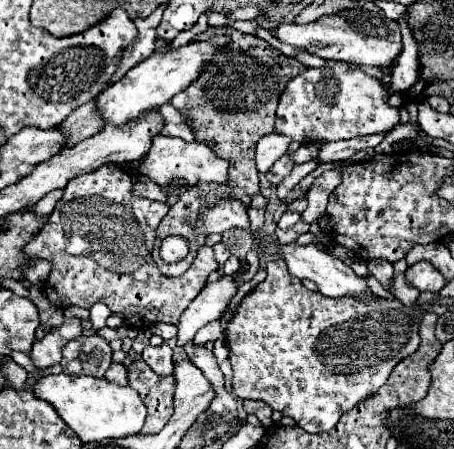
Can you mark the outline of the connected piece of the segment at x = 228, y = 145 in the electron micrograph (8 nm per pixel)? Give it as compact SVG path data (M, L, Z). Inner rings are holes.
M208 27L194 39L212 37L228 37L230 43L224 49L220 49L220 53L212 57L212 63L206 65L204 73L200 73L200 77L192 81L192 85L186 87L182 93L174 95L170 103L180 113L184 113L194 137L202 143L214 143L212 151L216 155L222 155L222 159L230 163L228 183L200 183L190 187L190 191L186 191L184 195L180 195L156 229L156 253L164 237L184 235L190 241L190 255L196 255L200 245L206 243L206 235L196 235L194 225L202 209L214 207L220 199L238 199L246 207L250 207L252 195L260 191L258 169L254 163L256 143L260 137L274 131L274 113L278 107L280 93L284 91L286 83L300 73L300 63L296 59L278 53L278 49L274 49L256 35L246 35L232 27ZM198 195L202 195L202 201L198 199Z

